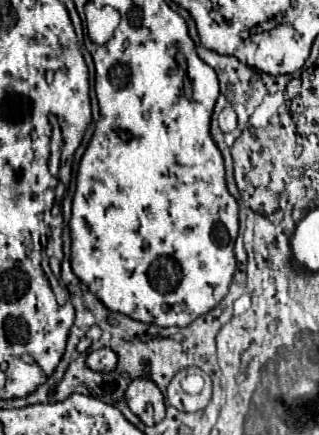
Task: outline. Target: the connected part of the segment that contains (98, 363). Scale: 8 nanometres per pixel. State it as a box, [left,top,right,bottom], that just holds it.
[86,348,118,372]

